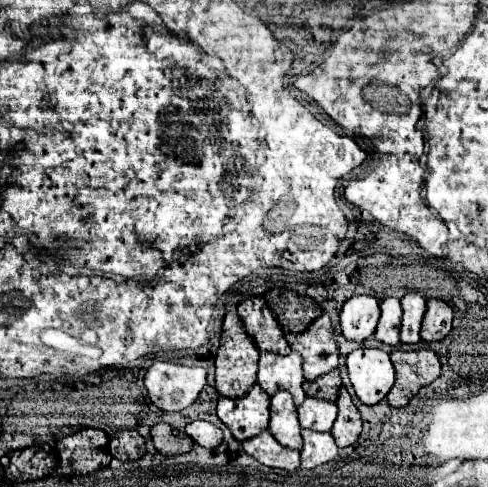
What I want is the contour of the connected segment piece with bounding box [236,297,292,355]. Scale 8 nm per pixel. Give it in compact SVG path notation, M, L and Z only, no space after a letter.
M252 297L242 301L236 313L242 319L246 333L252 337L260 353L268 351L268 353L288 355L292 351L284 339L278 321L272 317L272 311L264 305L262 297Z

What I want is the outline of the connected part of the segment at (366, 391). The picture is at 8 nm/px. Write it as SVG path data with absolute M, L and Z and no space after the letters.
M356 349L346 359L350 383L364 405L380 403L394 385L394 367L382 349Z

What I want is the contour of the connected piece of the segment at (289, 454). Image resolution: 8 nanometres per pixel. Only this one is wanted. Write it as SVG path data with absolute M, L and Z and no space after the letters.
M266 429L266 433L260 433L260 437L252 437L242 443L244 451L268 467L278 467L286 471L296 471L300 467L300 453L282 447Z

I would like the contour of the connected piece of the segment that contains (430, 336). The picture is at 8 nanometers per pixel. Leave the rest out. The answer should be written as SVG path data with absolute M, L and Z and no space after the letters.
M428 299L426 313L422 319L422 329L420 329L420 339L426 343L444 339L452 329L452 317L454 313L450 305L446 305L440 299Z

